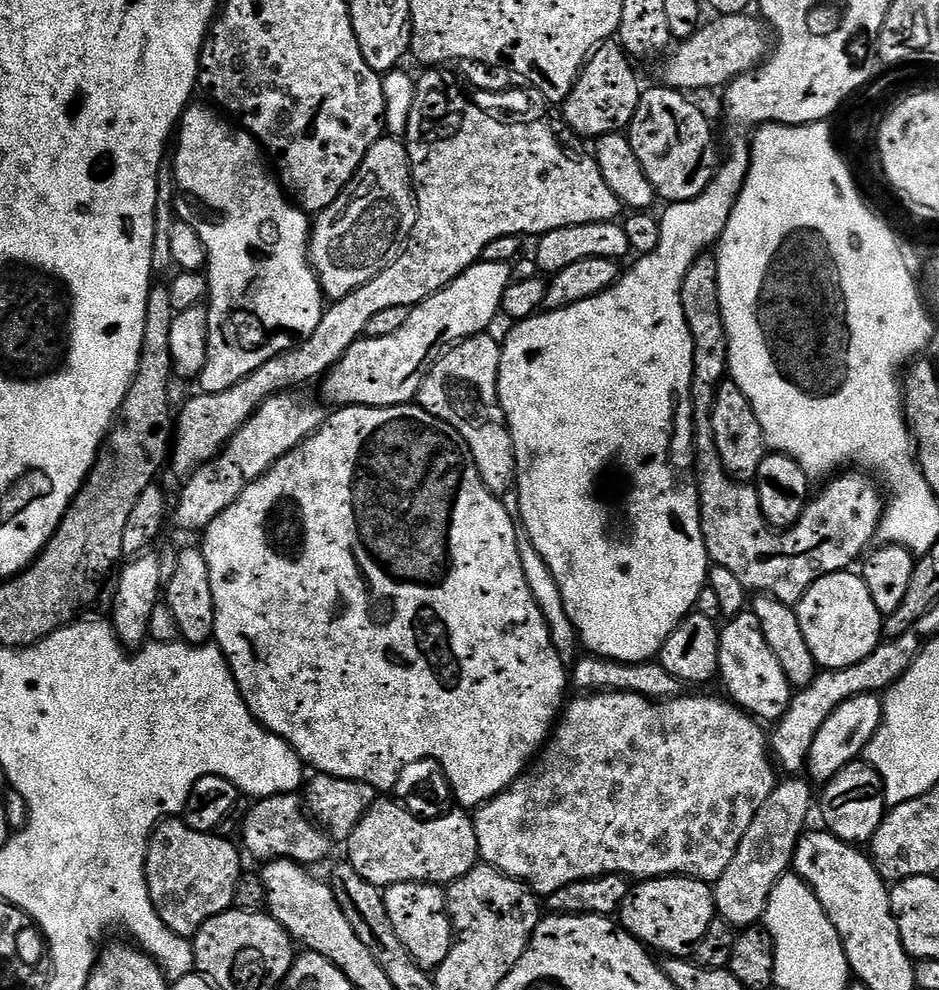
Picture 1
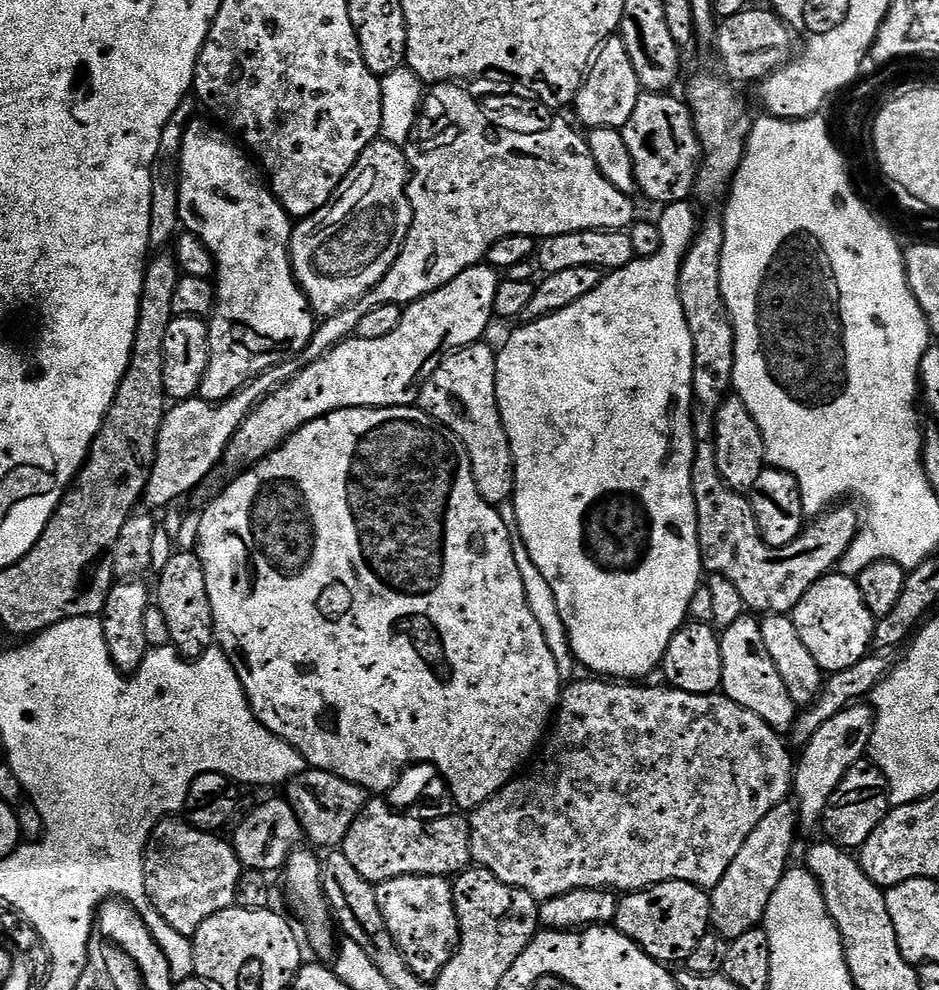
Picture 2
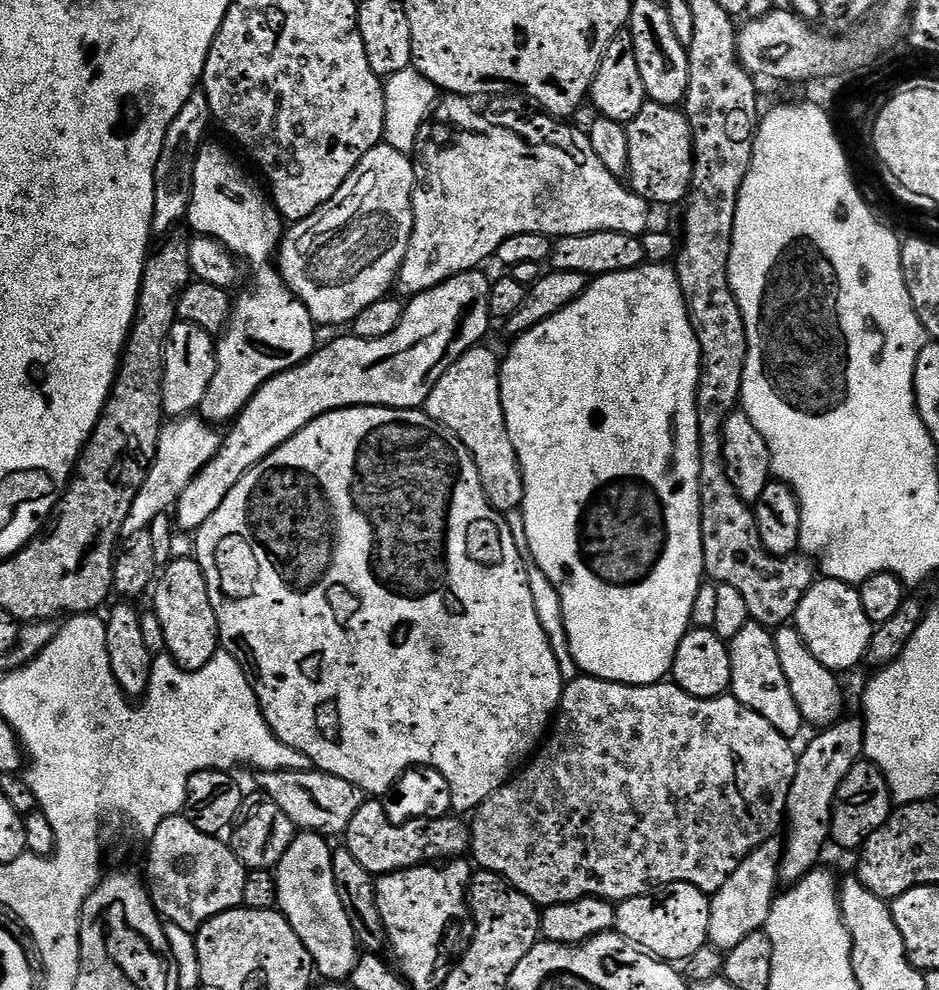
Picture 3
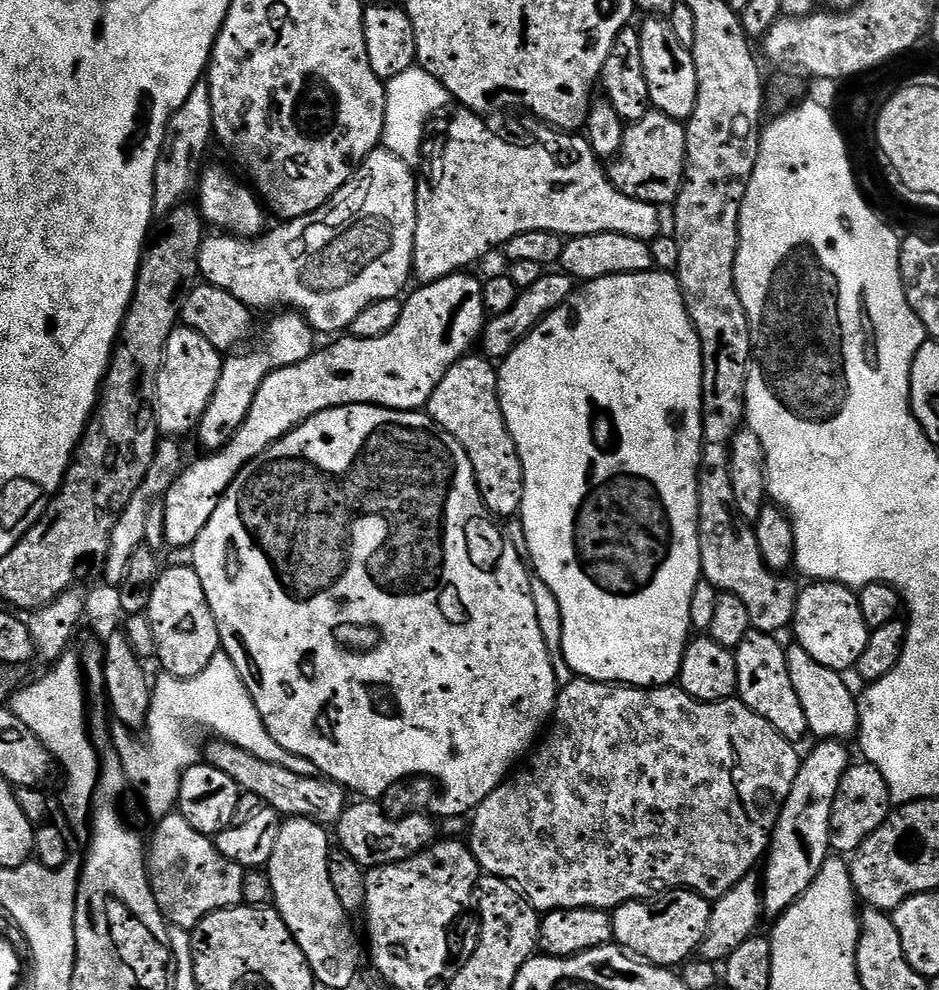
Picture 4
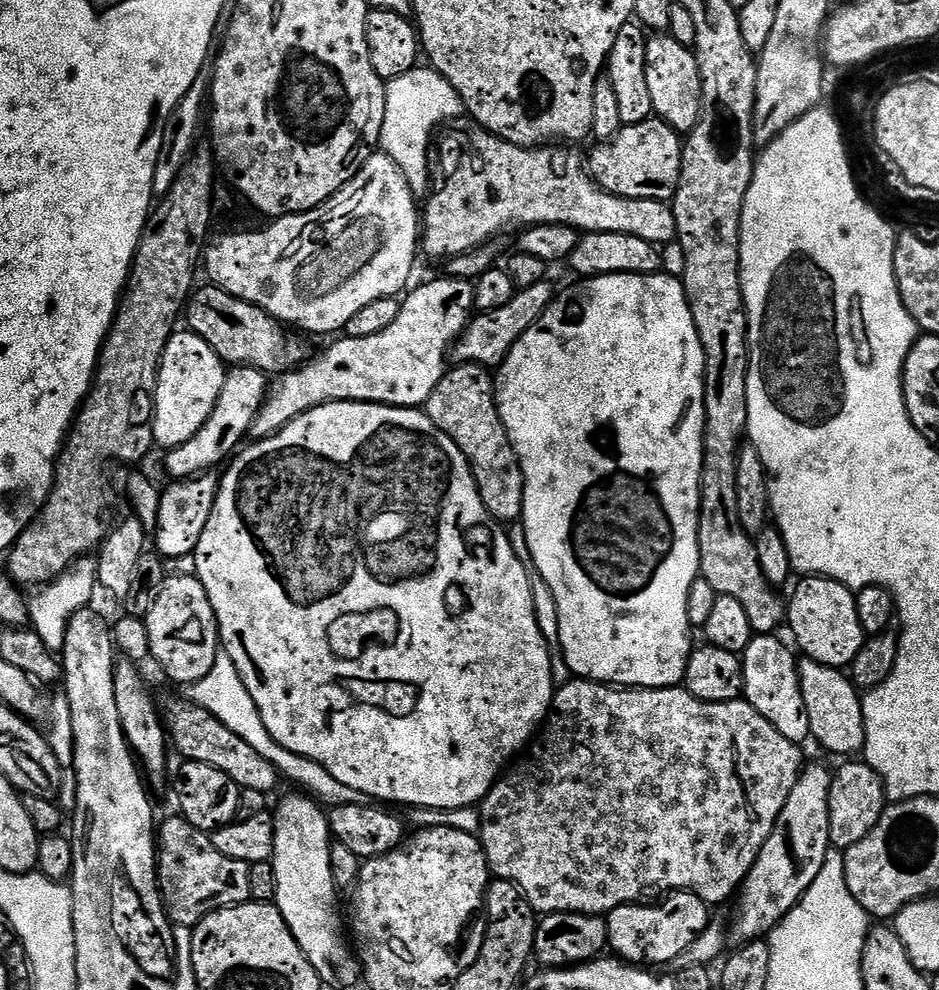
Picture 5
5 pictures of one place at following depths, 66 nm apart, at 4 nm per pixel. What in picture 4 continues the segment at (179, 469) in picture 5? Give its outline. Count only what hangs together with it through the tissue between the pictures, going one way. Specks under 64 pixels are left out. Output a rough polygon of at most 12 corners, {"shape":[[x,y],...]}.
{"shape":[[284,310],[224,360],[194,429],[205,453],[238,434],[258,386],[302,362],[317,333]]}

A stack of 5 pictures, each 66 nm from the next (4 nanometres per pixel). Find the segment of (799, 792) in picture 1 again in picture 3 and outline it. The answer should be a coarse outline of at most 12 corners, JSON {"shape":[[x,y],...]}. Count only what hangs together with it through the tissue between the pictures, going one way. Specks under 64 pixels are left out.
{"shape":[[762,842],[711,893],[708,944],[728,953],[761,931],[783,843]]}

